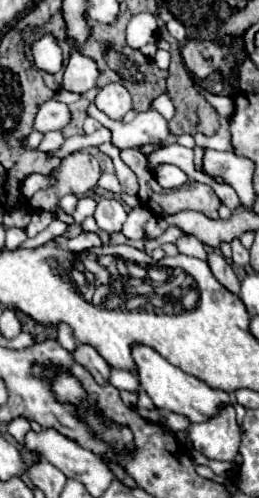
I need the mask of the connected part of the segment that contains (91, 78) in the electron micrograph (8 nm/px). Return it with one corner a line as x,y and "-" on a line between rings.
77,51
71,53
71,59
65,67
63,75
63,89
71,93
85,93
95,87
97,83
97,65
93,59
79,55

